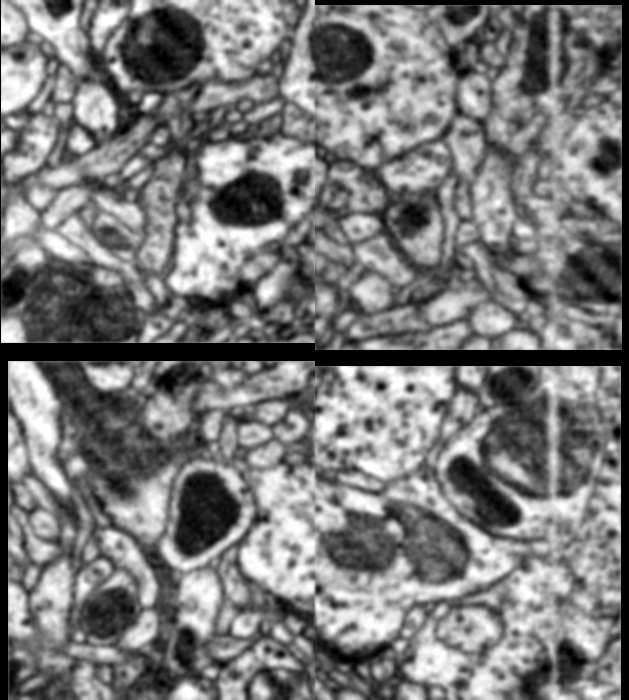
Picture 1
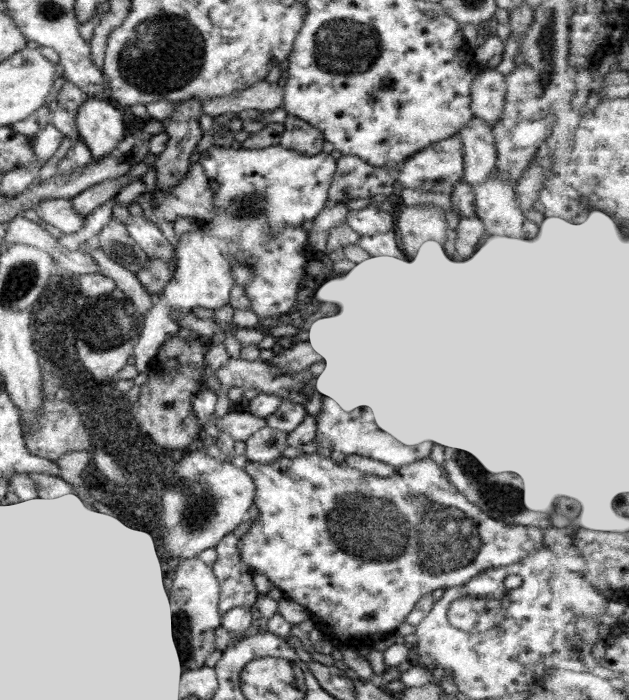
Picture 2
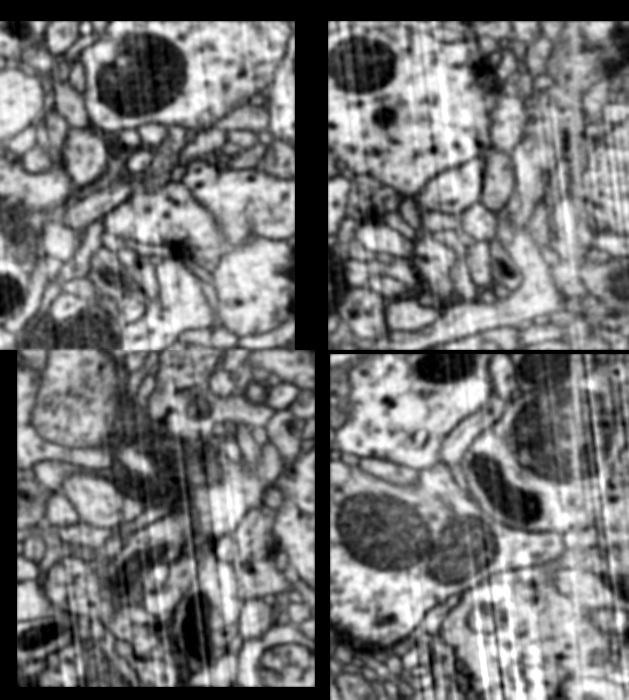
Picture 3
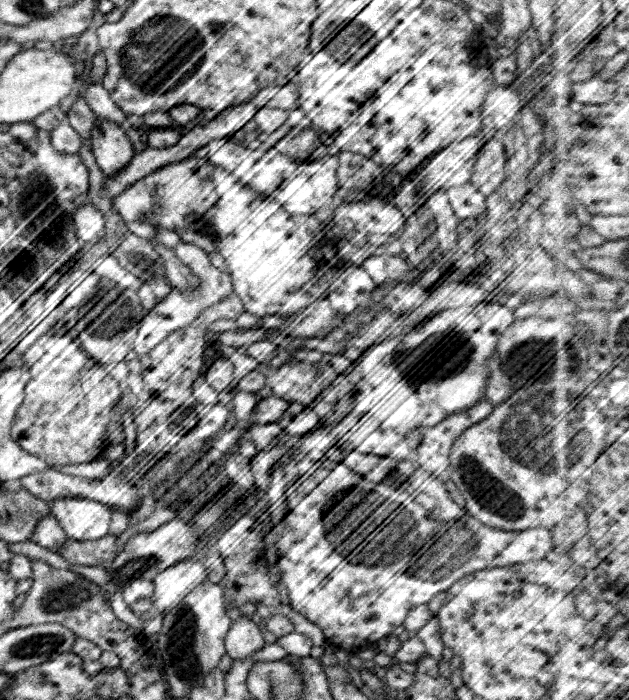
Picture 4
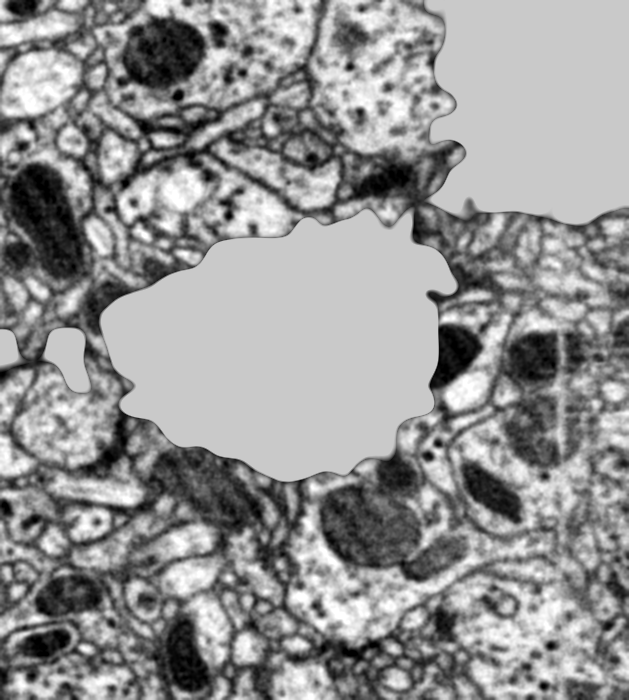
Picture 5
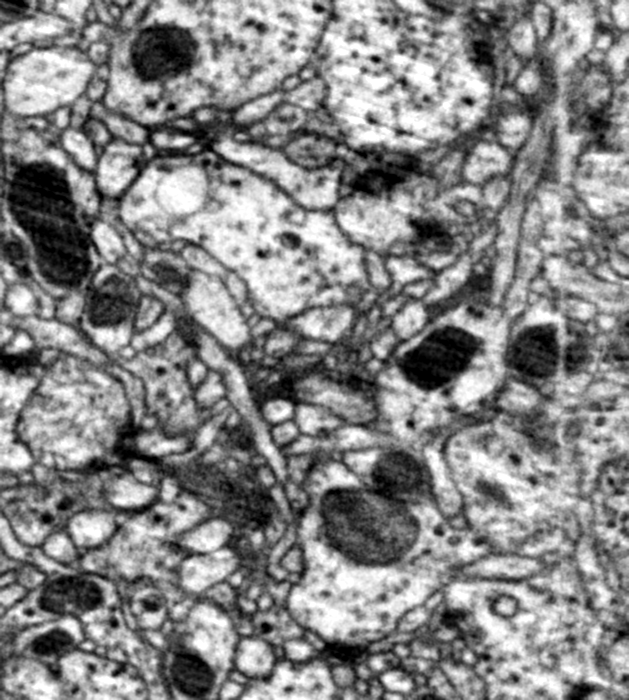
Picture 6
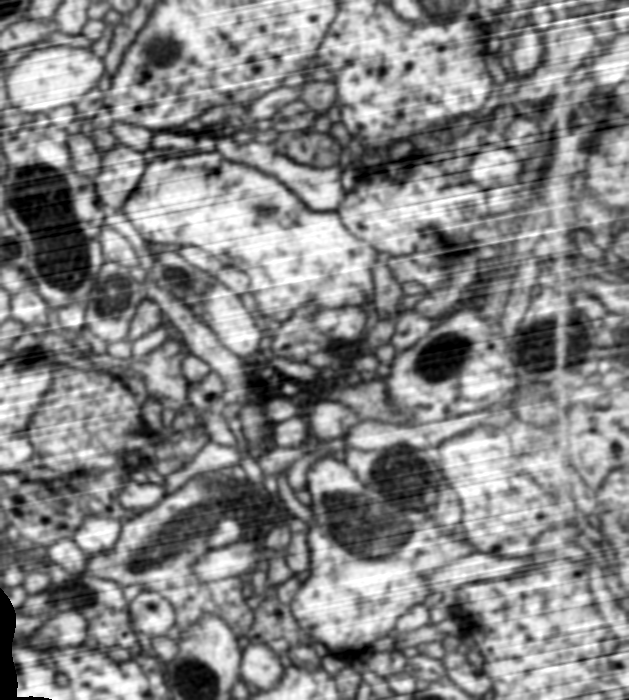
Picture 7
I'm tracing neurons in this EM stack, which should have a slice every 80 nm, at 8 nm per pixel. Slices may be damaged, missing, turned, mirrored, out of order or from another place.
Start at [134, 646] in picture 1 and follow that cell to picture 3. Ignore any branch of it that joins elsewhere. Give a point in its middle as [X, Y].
[182, 571]

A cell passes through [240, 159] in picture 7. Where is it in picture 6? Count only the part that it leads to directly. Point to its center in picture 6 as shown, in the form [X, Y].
[315, 189]

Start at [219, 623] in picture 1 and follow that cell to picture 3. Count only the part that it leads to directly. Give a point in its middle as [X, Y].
[254, 556]

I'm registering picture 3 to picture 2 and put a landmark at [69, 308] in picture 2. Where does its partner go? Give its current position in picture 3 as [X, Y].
[49, 329]

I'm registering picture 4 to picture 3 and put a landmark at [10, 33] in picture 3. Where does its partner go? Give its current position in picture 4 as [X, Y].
[30, 12]

